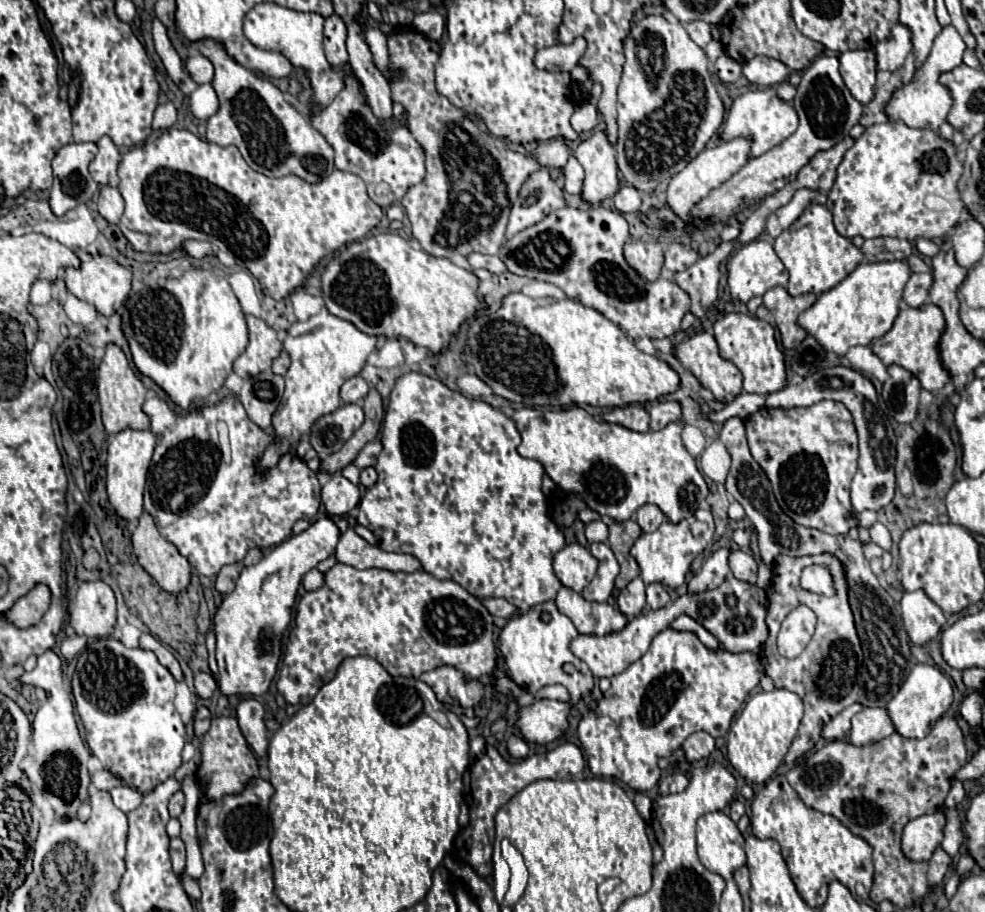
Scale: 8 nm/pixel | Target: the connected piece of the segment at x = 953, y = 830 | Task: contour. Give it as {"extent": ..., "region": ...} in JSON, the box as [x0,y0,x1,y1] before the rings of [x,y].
{"extent":[942,808,964,856],"region":[[[944,808],[942,810],[946,816],[946,826],[944,826],[944,840],[942,840],[942,848],[954,856],[960,846],[964,844],[964,834],[962,834],[962,822],[958,816],[956,808]]]}

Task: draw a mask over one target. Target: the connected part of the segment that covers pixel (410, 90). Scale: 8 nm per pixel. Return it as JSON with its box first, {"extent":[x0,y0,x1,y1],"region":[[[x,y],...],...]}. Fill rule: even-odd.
{"extent":[388,28,540,258],"region":[[[398,28],[388,36],[388,68],[400,72],[400,76],[390,78],[392,100],[400,102],[406,108],[410,132],[426,152],[426,178],[406,192],[406,196],[402,198],[402,206],[406,208],[406,214],[410,218],[412,236],[422,244],[422,248],[428,254],[442,258],[452,258],[452,254],[468,256],[472,252],[498,254],[500,246],[504,244],[510,206],[518,198],[518,192],[530,176],[530,172],[536,172],[540,164],[522,156],[520,152],[510,150],[500,138],[480,130],[476,122],[466,118],[466,114],[460,108],[456,108],[454,104],[450,104],[450,100],[436,92],[434,66],[438,60],[438,50],[438,42],[424,38],[412,28]]]}

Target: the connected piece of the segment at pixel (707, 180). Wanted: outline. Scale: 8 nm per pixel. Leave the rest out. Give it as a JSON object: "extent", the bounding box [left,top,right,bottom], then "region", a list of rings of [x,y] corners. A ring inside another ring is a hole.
{"extent":[666,138,750,220],"region":[[[734,138],[734,140],[730,140],[730,142],[718,144],[718,146],[712,148],[712,150],[700,152],[694,160],[690,160],[690,162],[686,164],[686,168],[684,168],[682,172],[678,172],[678,174],[672,176],[672,180],[670,180],[670,184],[668,184],[668,190],[666,190],[666,202],[668,202],[670,210],[672,210],[678,218],[686,220],[690,208],[692,208],[698,200],[702,200],[704,196],[708,196],[710,190],[714,190],[714,188],[718,188],[720,184],[724,184],[734,172],[738,172],[738,168],[742,168],[742,164],[746,164],[748,152],[750,152],[750,140],[746,140],[746,138]]]}

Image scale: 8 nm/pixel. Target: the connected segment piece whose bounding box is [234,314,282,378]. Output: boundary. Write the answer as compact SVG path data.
M248 314L246 322L250 332L250 344L234 362L234 372L240 378L250 378L260 372L266 372L282 350L276 332L264 320Z

